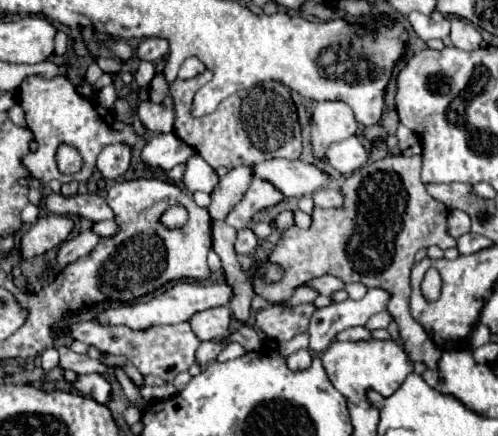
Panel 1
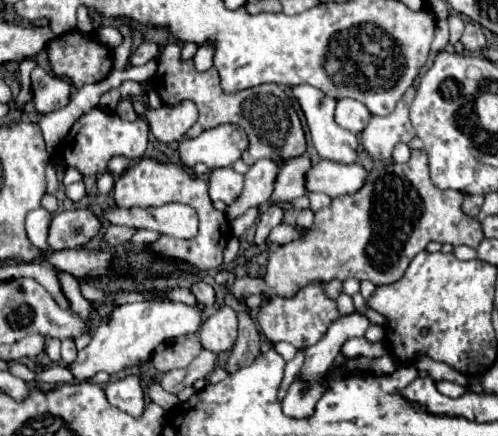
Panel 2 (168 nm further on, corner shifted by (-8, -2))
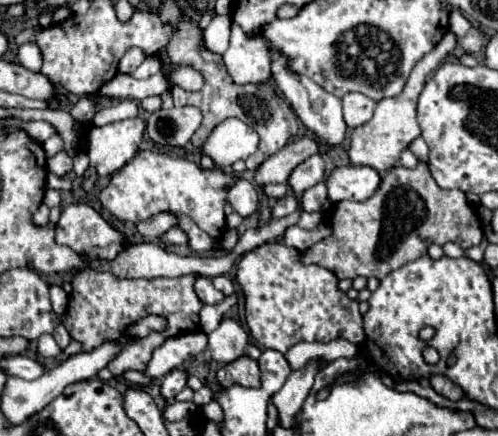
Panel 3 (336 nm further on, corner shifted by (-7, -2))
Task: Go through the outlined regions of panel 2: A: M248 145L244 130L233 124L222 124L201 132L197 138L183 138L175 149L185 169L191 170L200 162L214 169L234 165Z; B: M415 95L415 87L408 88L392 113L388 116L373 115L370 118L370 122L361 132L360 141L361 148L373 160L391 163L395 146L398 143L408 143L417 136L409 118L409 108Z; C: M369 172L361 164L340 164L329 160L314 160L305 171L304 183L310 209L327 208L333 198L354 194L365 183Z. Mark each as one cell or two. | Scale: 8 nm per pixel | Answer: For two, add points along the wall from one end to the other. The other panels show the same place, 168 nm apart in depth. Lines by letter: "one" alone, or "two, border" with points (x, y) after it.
A: one
B: one
C: two, border (307, 193), (319, 191), (327, 193), (332, 199)

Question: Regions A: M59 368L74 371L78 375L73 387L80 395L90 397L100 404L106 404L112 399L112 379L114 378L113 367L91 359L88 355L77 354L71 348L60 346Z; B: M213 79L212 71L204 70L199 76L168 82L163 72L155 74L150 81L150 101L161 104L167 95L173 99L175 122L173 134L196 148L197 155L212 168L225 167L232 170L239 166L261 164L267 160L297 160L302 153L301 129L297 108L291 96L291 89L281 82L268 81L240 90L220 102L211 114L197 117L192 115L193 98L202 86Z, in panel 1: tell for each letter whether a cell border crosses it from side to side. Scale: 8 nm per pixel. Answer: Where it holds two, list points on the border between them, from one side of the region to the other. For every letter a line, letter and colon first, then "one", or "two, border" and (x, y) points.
A: two, border (79, 375), (97, 372), (112, 378)
B: one

